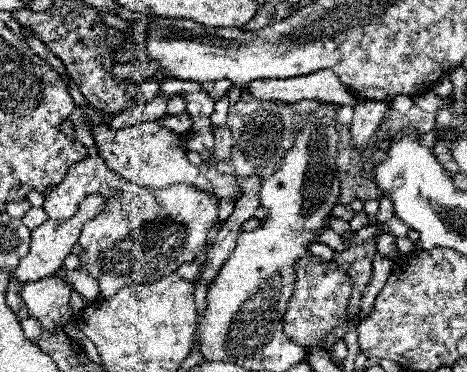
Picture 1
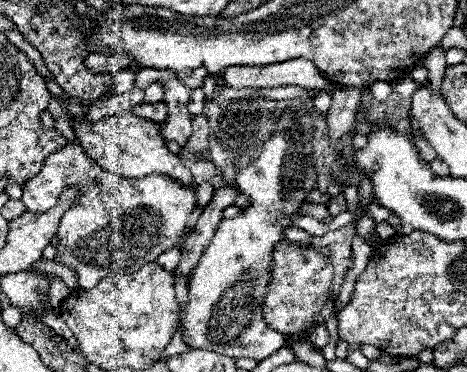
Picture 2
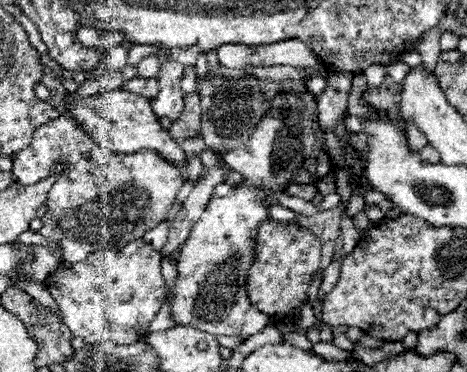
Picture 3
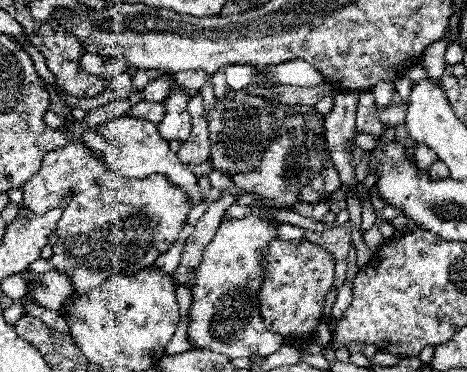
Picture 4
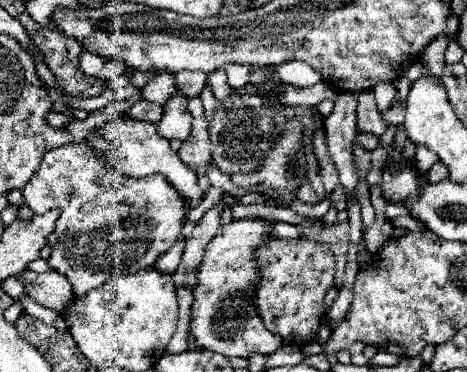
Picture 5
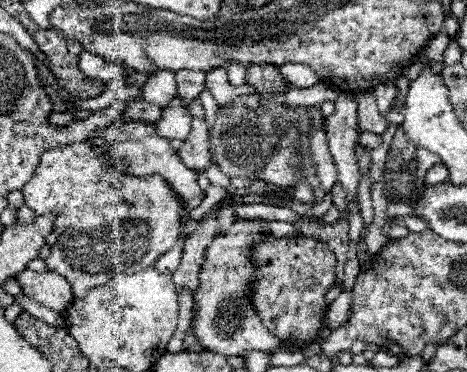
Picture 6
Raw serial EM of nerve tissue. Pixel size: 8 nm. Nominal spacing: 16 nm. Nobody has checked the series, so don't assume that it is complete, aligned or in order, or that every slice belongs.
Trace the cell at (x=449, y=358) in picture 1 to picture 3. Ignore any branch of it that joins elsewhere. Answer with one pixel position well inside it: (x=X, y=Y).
(x=404, y=276)

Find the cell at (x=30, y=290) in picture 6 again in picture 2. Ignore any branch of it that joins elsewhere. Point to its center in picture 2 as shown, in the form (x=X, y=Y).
(x=58, y=291)

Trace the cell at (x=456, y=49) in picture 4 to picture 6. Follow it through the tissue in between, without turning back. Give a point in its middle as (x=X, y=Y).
(x=453, y=54)

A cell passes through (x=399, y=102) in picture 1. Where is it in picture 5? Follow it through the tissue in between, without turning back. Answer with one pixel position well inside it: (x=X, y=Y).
(x=384, y=93)

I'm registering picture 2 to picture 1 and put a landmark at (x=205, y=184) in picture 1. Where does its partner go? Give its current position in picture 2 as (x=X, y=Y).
(x=183, y=172)

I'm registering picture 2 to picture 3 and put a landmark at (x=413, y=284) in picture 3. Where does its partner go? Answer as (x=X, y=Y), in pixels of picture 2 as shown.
(x=427, y=299)

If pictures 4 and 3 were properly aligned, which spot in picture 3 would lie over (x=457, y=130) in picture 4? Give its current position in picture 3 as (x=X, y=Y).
(x=449, y=116)

